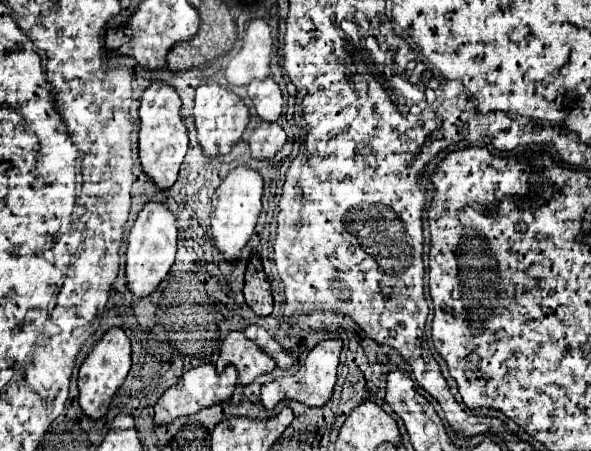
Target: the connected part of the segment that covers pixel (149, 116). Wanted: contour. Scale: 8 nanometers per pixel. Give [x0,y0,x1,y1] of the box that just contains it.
[140,82,188,190]

